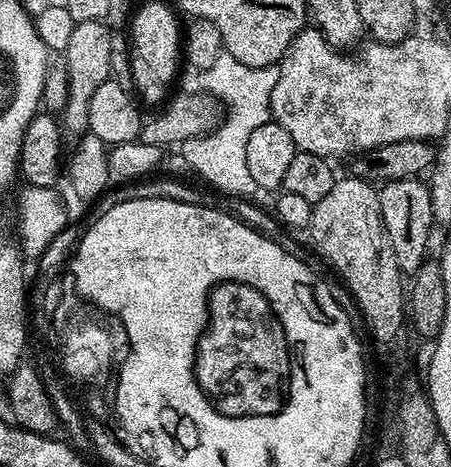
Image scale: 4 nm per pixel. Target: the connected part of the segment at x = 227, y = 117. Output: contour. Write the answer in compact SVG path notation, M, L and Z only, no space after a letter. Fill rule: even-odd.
M223 52L201 78L201 89L222 103L224 117L209 134L181 143L182 158L208 185L215 186L226 194L255 193L256 187L248 172L247 145L252 132L271 121L270 97L272 88L276 88L278 66L254 68L240 64L236 56Z

